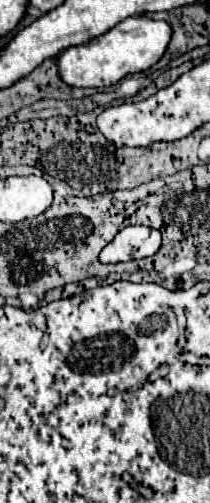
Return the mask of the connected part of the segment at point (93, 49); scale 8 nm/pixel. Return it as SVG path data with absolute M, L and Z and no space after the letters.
M130 16L118 22L106 34L96 36L86 44L66 48L58 56L58 70L62 72L62 80L66 80L66 84L70 86L108 88L130 74L138 74L154 66L164 56L170 40L172 26L168 22L152 20L148 16Z

